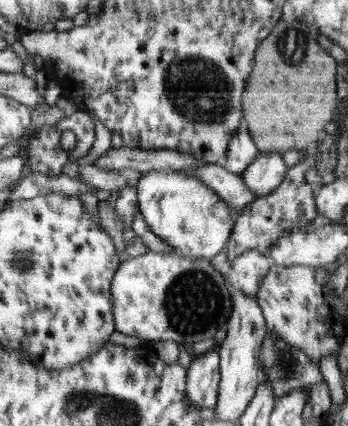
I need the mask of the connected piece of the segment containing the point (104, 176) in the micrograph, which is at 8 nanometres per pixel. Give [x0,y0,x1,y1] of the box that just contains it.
[79,164,143,192]

